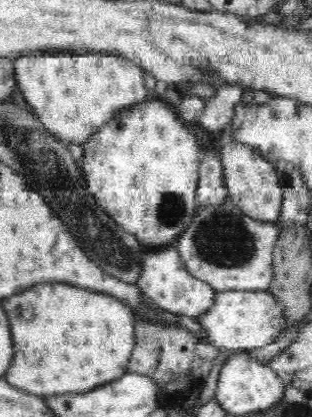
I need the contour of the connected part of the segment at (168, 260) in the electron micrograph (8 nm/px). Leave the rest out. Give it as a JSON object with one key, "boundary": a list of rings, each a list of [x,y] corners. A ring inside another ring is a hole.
{"boundary":[[[175,245],[169,249],[163,248],[163,251],[146,253],[141,269],[136,286],[147,297],[150,297],[156,306],[162,307],[165,311],[176,316],[187,316],[198,320],[206,316],[209,309],[213,307],[218,292],[205,280],[201,280],[187,271]]]}

